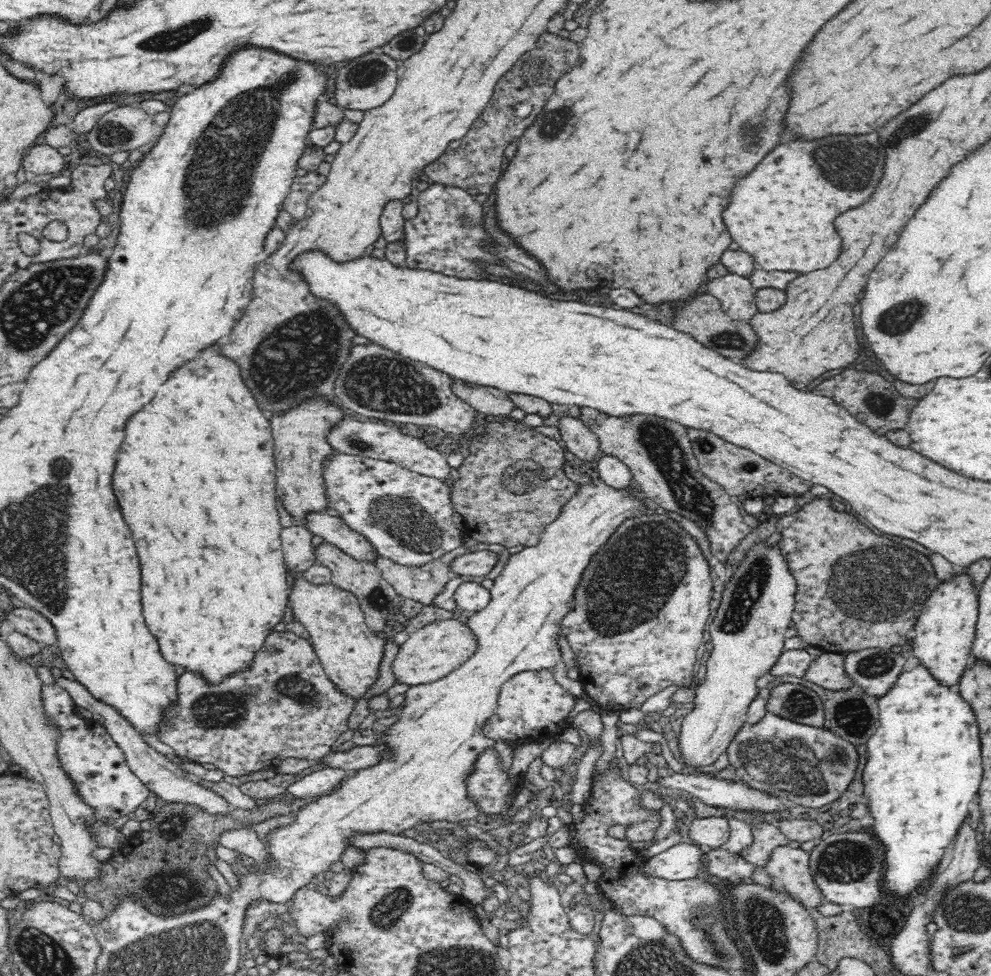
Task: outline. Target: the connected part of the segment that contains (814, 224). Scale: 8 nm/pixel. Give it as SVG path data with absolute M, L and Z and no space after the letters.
M872 132L872 134L830 134L830 136L824 136L824 138L816 138L816 140L794 140L790 138L788 142L776 146L758 166L754 172L750 172L746 178L742 178L736 186L734 186L734 192L732 192L732 204L726 208L726 214L724 214L724 224L728 226L728 232L732 234L732 240L742 248L746 250L752 258L754 258L754 268L762 268L762 270L782 270L782 272L800 272L800 274L806 274L806 272L814 272L814 270L822 270L826 266L830 266L838 254L840 254L840 236L836 234L834 230L834 220L848 212L850 208L856 208L856 206L862 206L870 194L876 190L878 186L878 180L882 178L884 174L884 162L886 162L886 156L884 156L884 148L880 146L880 134L878 132Z

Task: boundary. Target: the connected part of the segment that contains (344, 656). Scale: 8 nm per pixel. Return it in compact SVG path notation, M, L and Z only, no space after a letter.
M300 574L295 575L289 603L293 616L309 632L309 640L320 659L325 673L338 689L352 697L362 698L378 680L385 640L376 636L365 623L356 593L334 583L311 583Z

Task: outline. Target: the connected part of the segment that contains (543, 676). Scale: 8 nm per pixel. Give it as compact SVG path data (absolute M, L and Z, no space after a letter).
M542 669L515 674L502 685L497 703L496 714L486 721L482 734L494 743L504 742L514 755L521 747L534 742L534 738L550 740L550 736L564 732L569 727L576 697L558 685L552 670Z

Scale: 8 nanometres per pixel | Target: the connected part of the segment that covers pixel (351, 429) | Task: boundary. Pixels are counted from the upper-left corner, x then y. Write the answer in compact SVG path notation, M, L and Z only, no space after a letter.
M342 417L326 433L326 442L332 447L332 450L336 450L338 453L395 462L414 472L442 480L446 480L450 476L450 467L444 455L434 447L430 447L427 440L404 434L398 425L388 426L386 422L359 422L352 420L351 417Z

